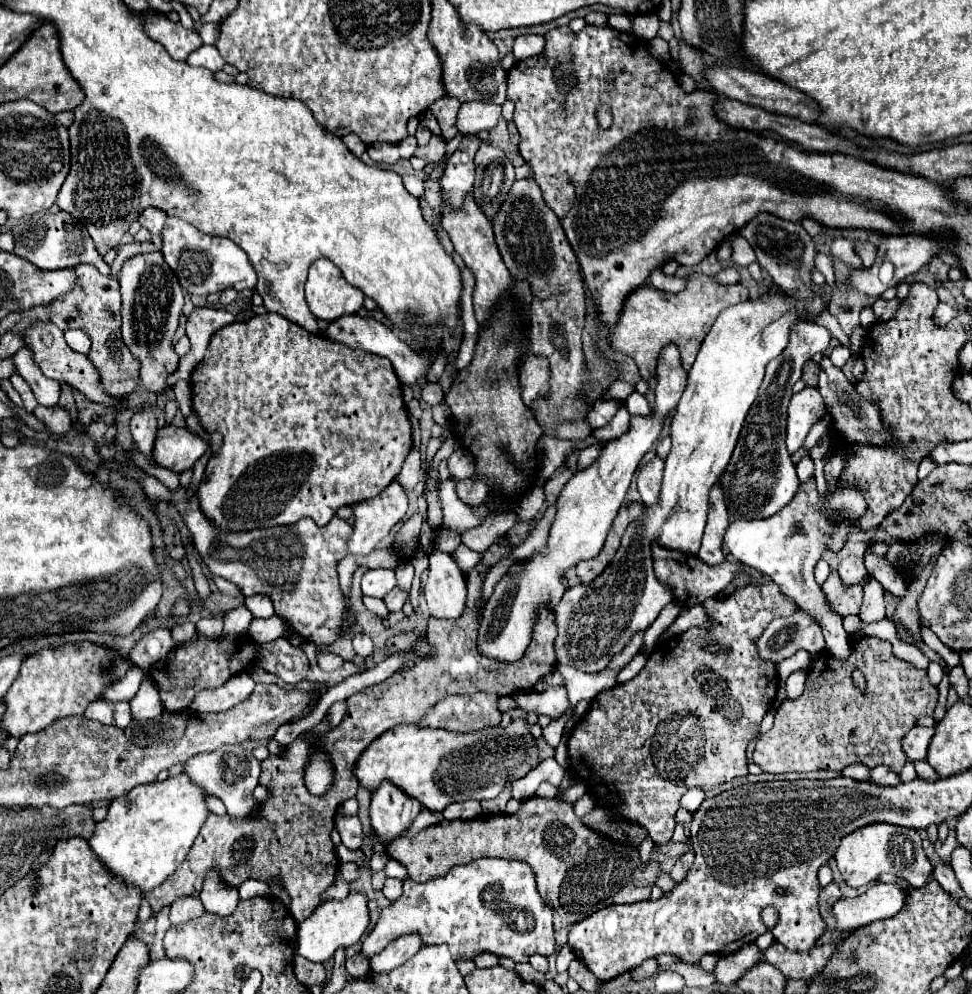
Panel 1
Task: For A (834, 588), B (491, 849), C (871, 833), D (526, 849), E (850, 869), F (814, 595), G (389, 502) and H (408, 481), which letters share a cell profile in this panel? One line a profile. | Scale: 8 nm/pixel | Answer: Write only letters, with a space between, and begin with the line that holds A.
A
B D
C E
F
G
H

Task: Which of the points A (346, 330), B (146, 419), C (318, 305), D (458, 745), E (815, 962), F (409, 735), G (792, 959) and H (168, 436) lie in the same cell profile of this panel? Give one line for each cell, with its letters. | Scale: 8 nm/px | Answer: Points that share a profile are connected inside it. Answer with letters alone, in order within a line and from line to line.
A
B
C
D F
E G
H

